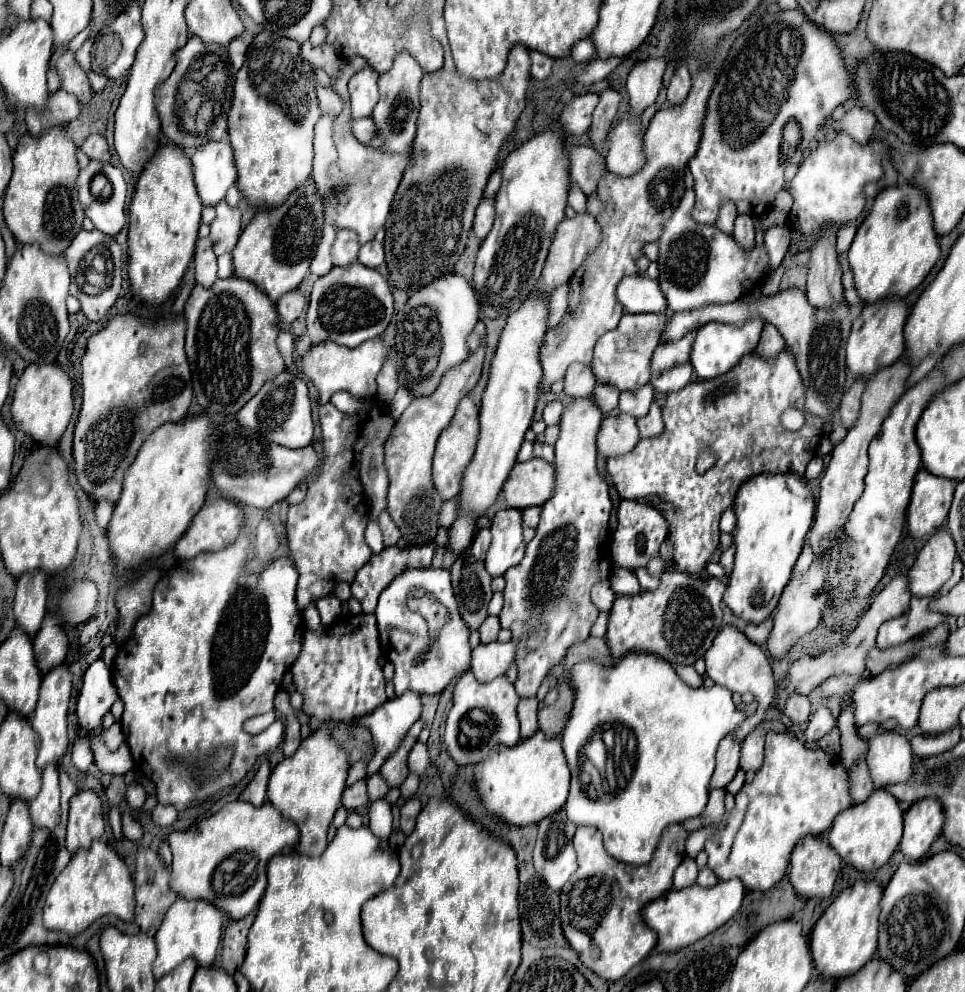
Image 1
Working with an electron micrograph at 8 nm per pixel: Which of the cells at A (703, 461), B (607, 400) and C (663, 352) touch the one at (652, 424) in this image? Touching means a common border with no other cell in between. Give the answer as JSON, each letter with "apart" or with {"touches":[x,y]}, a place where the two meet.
{"A":"apart","B":"apart","C":"apart"}

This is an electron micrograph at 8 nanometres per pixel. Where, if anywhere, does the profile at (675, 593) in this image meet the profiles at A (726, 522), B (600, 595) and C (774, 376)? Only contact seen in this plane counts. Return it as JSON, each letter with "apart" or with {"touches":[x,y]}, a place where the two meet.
{"A":"apart","B":{"touches":[613,603]},"C":{"touches":[684,572]}}

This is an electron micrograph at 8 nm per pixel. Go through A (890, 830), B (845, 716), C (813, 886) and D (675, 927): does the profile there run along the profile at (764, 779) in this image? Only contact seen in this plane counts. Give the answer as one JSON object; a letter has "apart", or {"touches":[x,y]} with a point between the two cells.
{"A":{"touches":[837,814]},"B":{"touches":[843,764]},"C":{"touches":[795,844]},"D":{"touches":[738,878]}}

